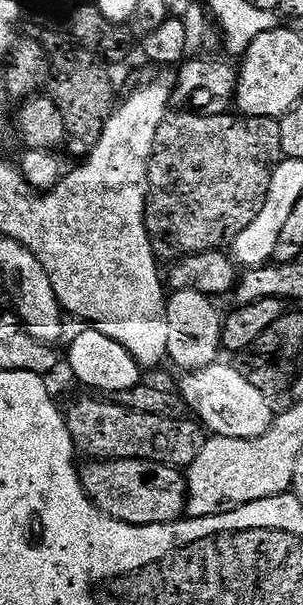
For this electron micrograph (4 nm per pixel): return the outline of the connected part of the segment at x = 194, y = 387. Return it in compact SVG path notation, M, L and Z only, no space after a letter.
M215 361L207 367L202 367L198 371L191 371L183 374L182 388L180 394L191 408L198 410L197 418L200 420L201 426L205 428L211 436L219 435L220 437L230 437L232 439L255 439L269 431L270 424L276 418L276 411L269 407L267 396L263 395L260 389L256 389L256 385L248 385L248 381L239 373L237 366L230 367L223 361Z

